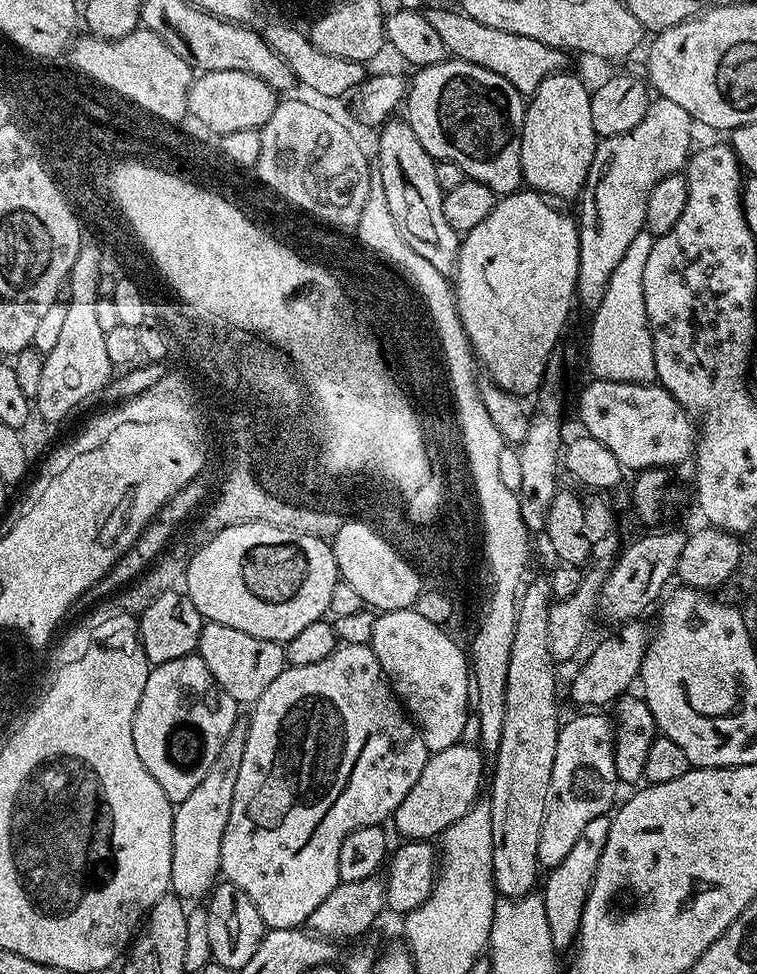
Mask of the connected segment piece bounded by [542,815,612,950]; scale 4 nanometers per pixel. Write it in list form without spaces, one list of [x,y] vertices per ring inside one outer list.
[[[599,816],[593,818],[592,821],[582,829],[582,834],[574,842],[574,847],[570,850],[570,854],[566,854],[566,858],[562,858],[562,862],[558,862],[556,868],[551,869],[547,873],[548,877],[543,877],[542,897],[546,908],[546,915],[550,924],[550,933],[553,938],[553,944],[558,950],[564,948],[571,949],[576,942],[576,936],[580,932],[580,923],[582,922],[582,912],[586,906],[586,900],[592,889],[592,883],[596,877],[598,870],[598,862],[602,858],[602,850],[606,850],[606,838],[610,838],[610,826],[612,825],[612,816]]]

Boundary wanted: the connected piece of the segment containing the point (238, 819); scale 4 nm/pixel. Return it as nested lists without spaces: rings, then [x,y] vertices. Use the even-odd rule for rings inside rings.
[[[341,643],[322,662],[314,662],[310,666],[285,667],[273,684],[266,689],[266,694],[258,698],[251,709],[252,716],[248,720],[248,737],[246,750],[242,753],[242,767],[238,770],[238,782],[234,786],[234,802],[230,802],[230,818],[226,822],[226,830],[222,834],[222,850],[220,851],[220,870],[223,879],[229,884],[238,886],[258,906],[258,914],[262,914],[265,929],[298,928],[307,925],[310,914],[318,910],[330,890],[340,884],[340,867],[338,866],[338,850],[342,842],[351,832],[362,826],[371,824],[383,825],[384,819],[391,817],[397,806],[410,794],[414,782],[418,782],[418,774],[426,766],[429,758],[426,742],[420,736],[411,716],[400,703],[392,685],[388,683],[384,671],[380,668],[378,658],[371,644]],[[256,822],[272,822],[280,826],[272,826],[272,830],[260,828]]]

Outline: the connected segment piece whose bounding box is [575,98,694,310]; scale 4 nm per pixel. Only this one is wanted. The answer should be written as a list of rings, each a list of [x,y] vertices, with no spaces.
[[[663,98],[651,101],[646,118],[626,134],[609,136],[596,145],[588,180],[578,197],[580,214],[580,273],[575,299],[587,310],[595,310],[606,294],[610,276],[622,262],[630,242],[645,231],[646,198],[662,178],[675,176],[687,165],[693,151],[694,121],[682,106]]]

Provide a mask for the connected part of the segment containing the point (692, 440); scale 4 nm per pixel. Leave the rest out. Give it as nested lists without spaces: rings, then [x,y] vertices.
[[[595,378],[589,379],[589,384],[585,386],[584,390],[580,394],[580,402],[578,408],[580,410],[580,424],[585,433],[589,436],[593,436],[598,442],[602,442],[602,446],[606,446],[606,450],[610,450],[610,454],[614,454],[614,458],[618,458],[620,467],[625,470],[631,470],[633,473],[639,474],[646,468],[667,468],[671,469],[672,464],[680,464],[684,459],[693,455],[698,439],[698,428],[694,423],[691,416],[689,416],[687,410],[684,409],[679,402],[665,389],[661,388],[659,383],[653,382],[651,384],[631,384],[630,382],[614,382],[613,380],[597,380]]]

